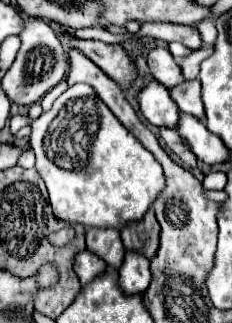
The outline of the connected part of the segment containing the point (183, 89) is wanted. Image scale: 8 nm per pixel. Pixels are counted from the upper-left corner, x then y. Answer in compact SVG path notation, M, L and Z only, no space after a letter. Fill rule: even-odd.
M186 81L174 89L170 89L170 97L174 99L174 103L178 105L178 109L182 113L194 115L196 119L200 119L202 123L206 121L206 113L202 99L200 99L200 81Z

